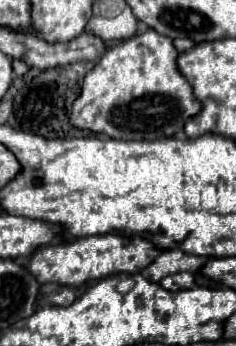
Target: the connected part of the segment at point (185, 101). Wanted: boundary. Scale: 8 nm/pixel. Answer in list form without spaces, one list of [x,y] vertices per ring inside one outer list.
[[[154,29],[120,41],[84,77],[82,95],[74,101],[70,123],[114,139],[176,137],[184,131],[184,123],[202,111],[200,99],[176,65],[178,53],[172,39]]]

